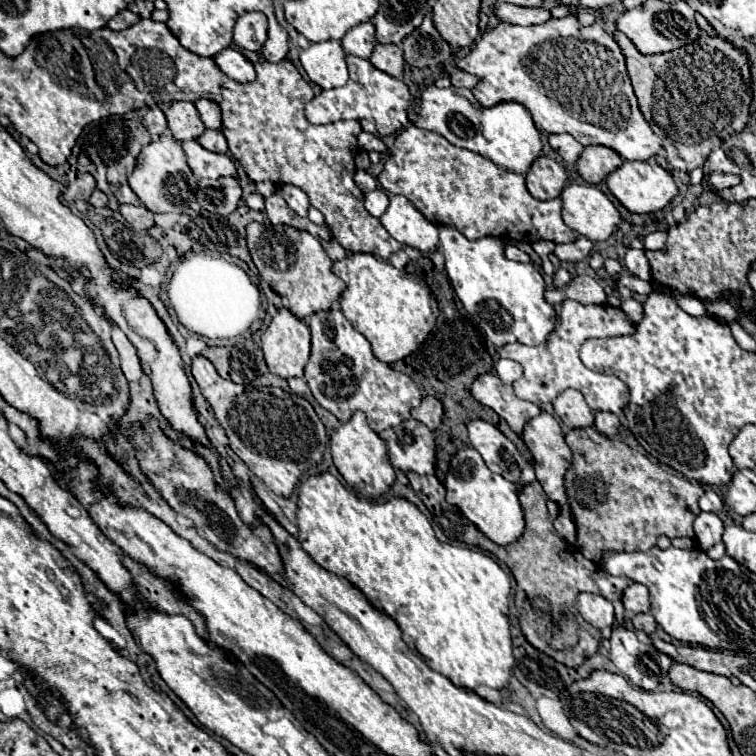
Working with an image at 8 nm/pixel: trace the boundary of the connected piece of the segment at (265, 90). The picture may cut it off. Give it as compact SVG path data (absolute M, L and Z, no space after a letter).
M141 18L135 26L129 26L127 30L109 30L99 28L95 32L97 36L105 38L109 46L117 54L119 66L131 76L135 82L137 90L141 92L151 92L151 96L157 102L175 102L175 100L197 100L197 98L209 98L219 104L222 114L221 131L225 134L229 142L229 152L231 156L243 166L247 176L253 182L263 182L269 180L273 184L293 184L301 188L307 196L313 208L323 212L325 222L333 234L333 238L347 250L347 252L369 252L377 258L387 260L393 252L403 250L403 244L399 244L387 230L381 226L377 218L367 214L363 206L363 192L355 186L353 176L355 176L355 154L359 150L357 146L357 136L361 134L361 124L359 120L341 120L337 124L325 124L325 126L315 126L307 122L305 118L305 104L312 100L315 95L312 87L299 70L287 60L287 62L267 62L254 63L257 70L257 77L253 82L235 82L227 78L211 58L197 56L189 50L185 50L179 40L169 32L169 28L163 22L155 20L145 20Z

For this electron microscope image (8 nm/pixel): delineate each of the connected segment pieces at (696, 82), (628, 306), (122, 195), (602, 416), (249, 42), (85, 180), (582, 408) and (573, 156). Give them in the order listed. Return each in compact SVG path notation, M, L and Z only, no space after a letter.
M619 30L613 32L613 38L623 50L639 110L661 138L667 162L673 168L683 172L701 168L715 146L721 146L729 136L739 134L747 126L751 118L751 76L747 54L723 36L699 36L695 42L681 46L679 50L651 56L641 54Z
M623 300L623 304L621 304L621 310L637 324L641 318L643 318L643 304L641 302L637 302L637 300Z
M125 184L125 186L121 186L117 192L115 192L115 200L119 202L119 204L133 204L133 206L139 206L141 204L141 200L137 198L137 194Z
M595 412L595 428L605 436L615 436L619 430L619 418L611 412Z
M247 12L233 28L233 44L243 50L259 52L267 40L267 18L259 12Z
M76 164L71 166L67 171L67 190L63 194L63 198L67 202L73 202L83 198L87 200L91 196L91 192L95 190L95 178L90 173L80 173Z
M565 390L553 400L555 414L569 428L593 426L593 410L587 406L585 398L577 390Z
M551 134L549 136L551 148L565 160L565 162L577 162L583 146L571 136L571 134Z

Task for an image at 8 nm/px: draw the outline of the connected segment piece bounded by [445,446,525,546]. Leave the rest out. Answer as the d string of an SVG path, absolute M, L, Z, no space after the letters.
M463 446L455 452L445 478L445 488L447 502L457 506L465 514L465 518L469 518L495 544L511 544L523 534L525 520L521 504L517 500L517 486L513 482L507 482L503 476L493 474L475 448Z

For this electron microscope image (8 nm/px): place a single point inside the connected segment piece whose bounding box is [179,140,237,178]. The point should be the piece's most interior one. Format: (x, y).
(205, 164)

